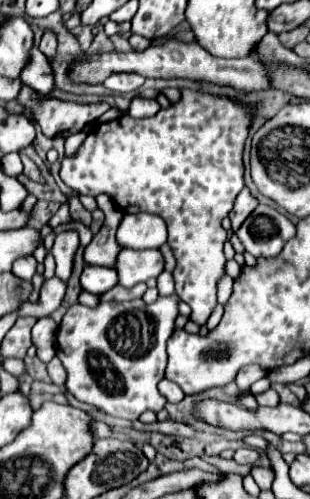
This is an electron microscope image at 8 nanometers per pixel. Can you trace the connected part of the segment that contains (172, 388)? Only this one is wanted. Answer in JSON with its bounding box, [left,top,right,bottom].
[160,379,184,403]

